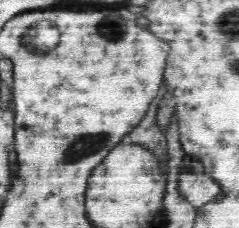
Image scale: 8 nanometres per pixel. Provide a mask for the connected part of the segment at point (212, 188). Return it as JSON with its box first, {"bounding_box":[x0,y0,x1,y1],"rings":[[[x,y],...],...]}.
{"bounding_box":[178,169,220,209],"rings":[[[185,169],[178,177],[178,192],[194,208],[200,209],[216,199],[220,193],[220,187],[210,175],[204,175],[204,173],[196,175]]]}

